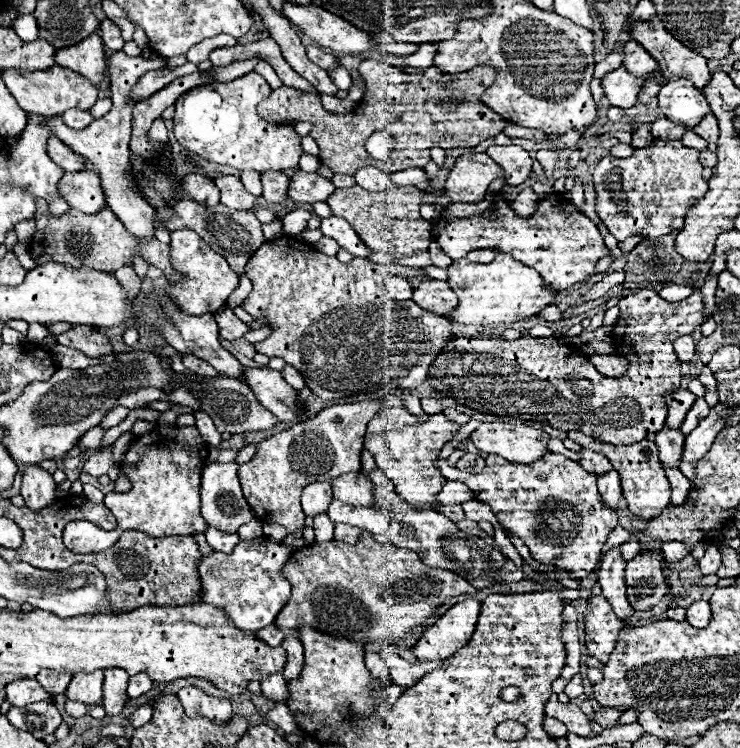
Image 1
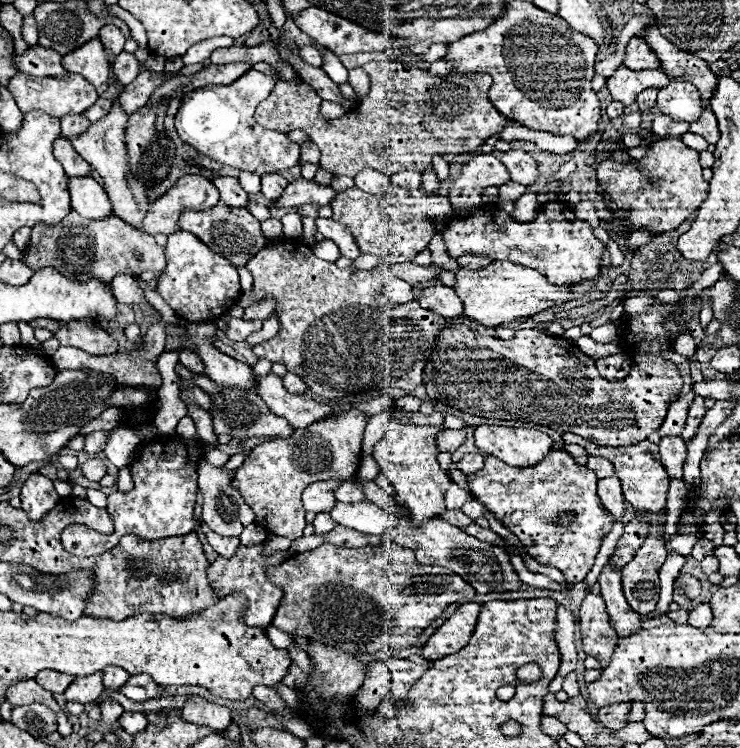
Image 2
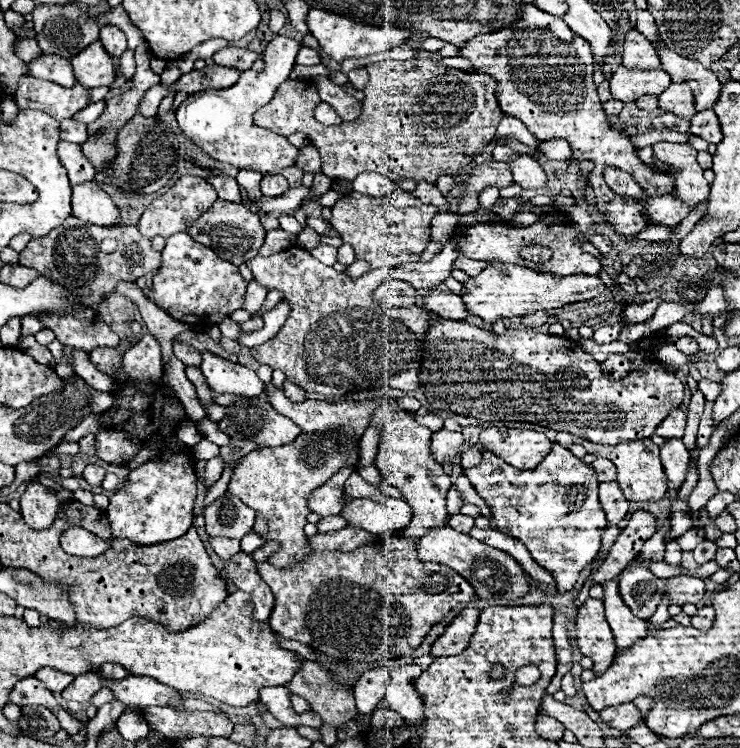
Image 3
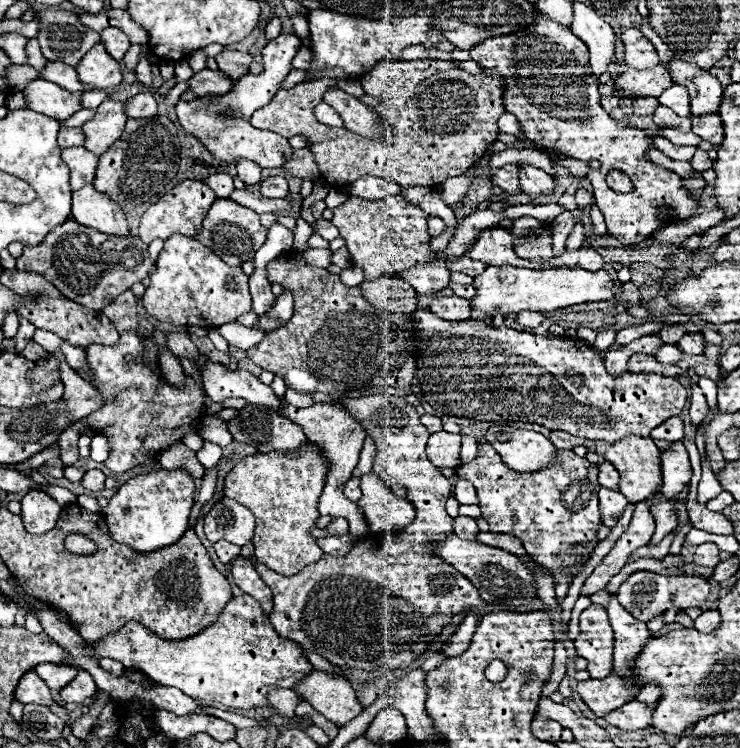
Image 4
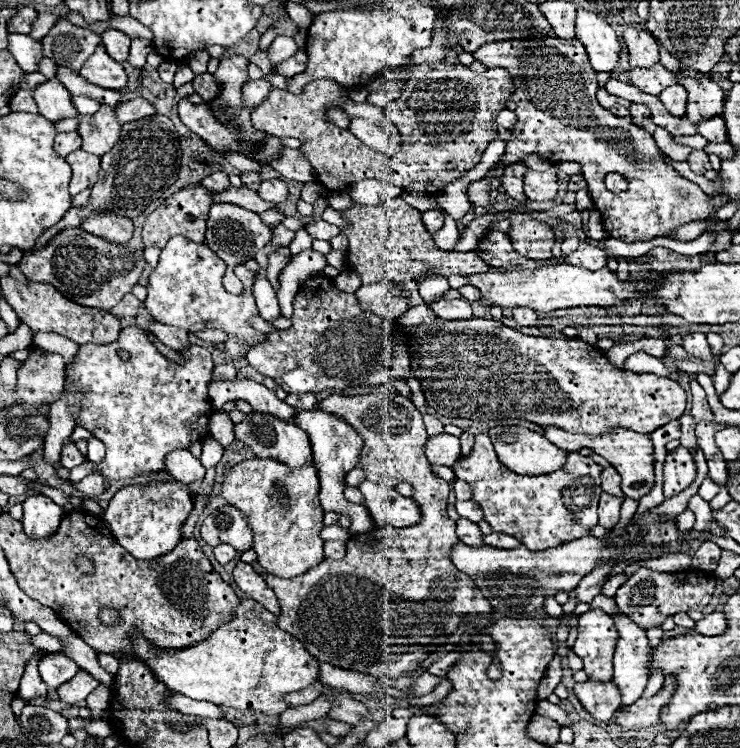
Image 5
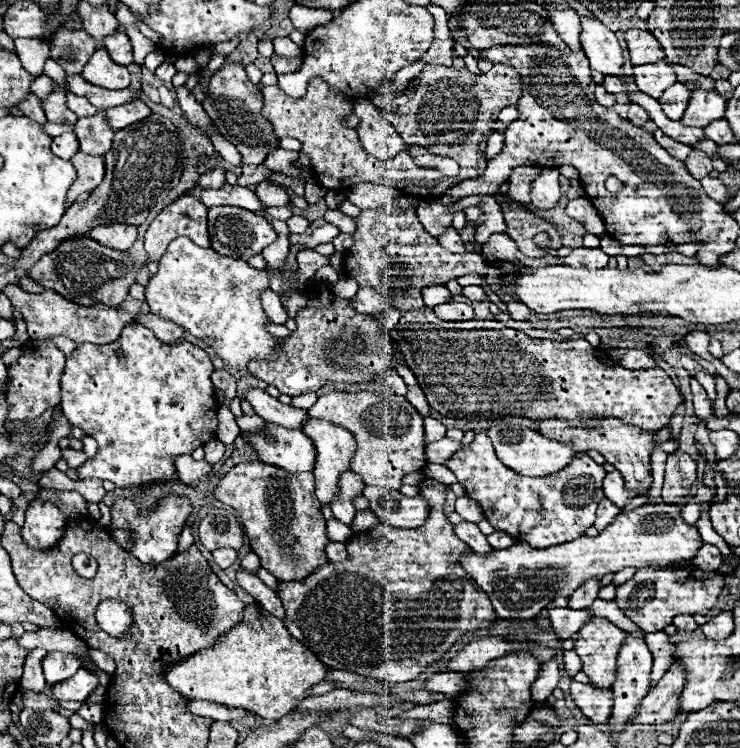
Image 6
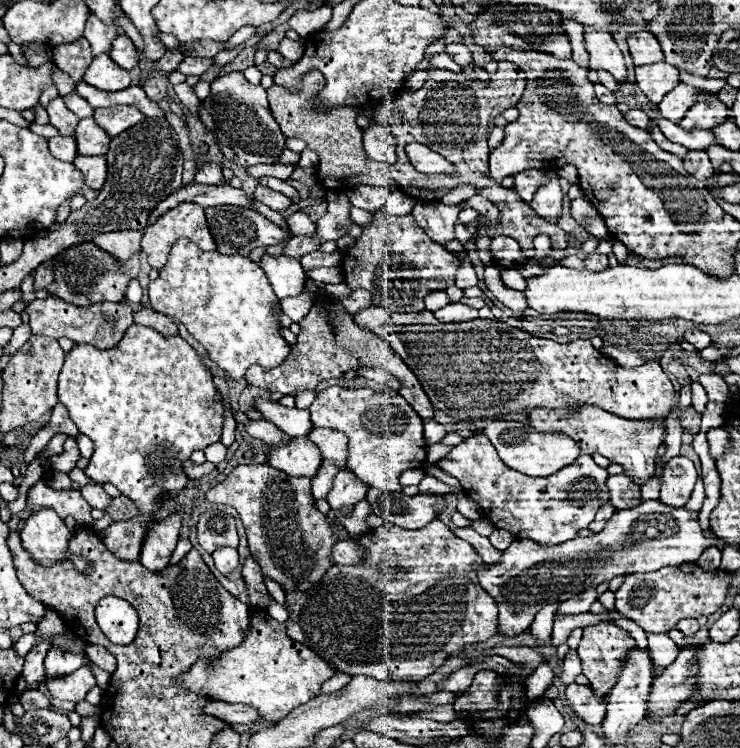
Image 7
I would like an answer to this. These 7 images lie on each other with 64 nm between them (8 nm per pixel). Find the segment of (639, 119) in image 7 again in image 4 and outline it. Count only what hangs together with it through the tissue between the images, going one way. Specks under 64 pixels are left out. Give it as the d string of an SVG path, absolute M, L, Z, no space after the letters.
M636 98L632 102L632 110L636 116L650 116L658 104L658 98Z

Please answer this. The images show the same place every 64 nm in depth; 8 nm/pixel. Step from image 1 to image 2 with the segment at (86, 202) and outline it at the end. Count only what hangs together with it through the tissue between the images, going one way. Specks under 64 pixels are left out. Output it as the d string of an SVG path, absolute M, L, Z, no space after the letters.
M70 178L68 190L72 210L78 210L80 216L88 220L104 220L104 216L114 214L106 190L94 178Z

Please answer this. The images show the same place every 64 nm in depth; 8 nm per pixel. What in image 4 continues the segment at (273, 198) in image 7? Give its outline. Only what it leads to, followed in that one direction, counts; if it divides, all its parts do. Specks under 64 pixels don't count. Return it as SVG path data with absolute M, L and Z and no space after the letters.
M272 176L260 184L260 194L264 198L286 198L288 182L282 176Z

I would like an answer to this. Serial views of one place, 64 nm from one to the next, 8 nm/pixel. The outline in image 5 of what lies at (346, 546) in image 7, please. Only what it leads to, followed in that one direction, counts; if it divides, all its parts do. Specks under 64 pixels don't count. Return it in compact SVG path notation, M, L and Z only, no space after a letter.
M326 540L324 542L324 554L326 554L326 558L342 560L344 554L346 554L346 542L342 542L342 540Z

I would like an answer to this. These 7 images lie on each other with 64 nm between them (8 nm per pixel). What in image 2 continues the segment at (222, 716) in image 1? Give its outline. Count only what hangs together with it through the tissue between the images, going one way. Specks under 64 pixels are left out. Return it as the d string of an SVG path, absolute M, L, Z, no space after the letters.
M190 696L190 704L182 710L182 720L188 724L204 724L214 732L226 732L232 724L230 710L212 702L206 702L200 696Z

